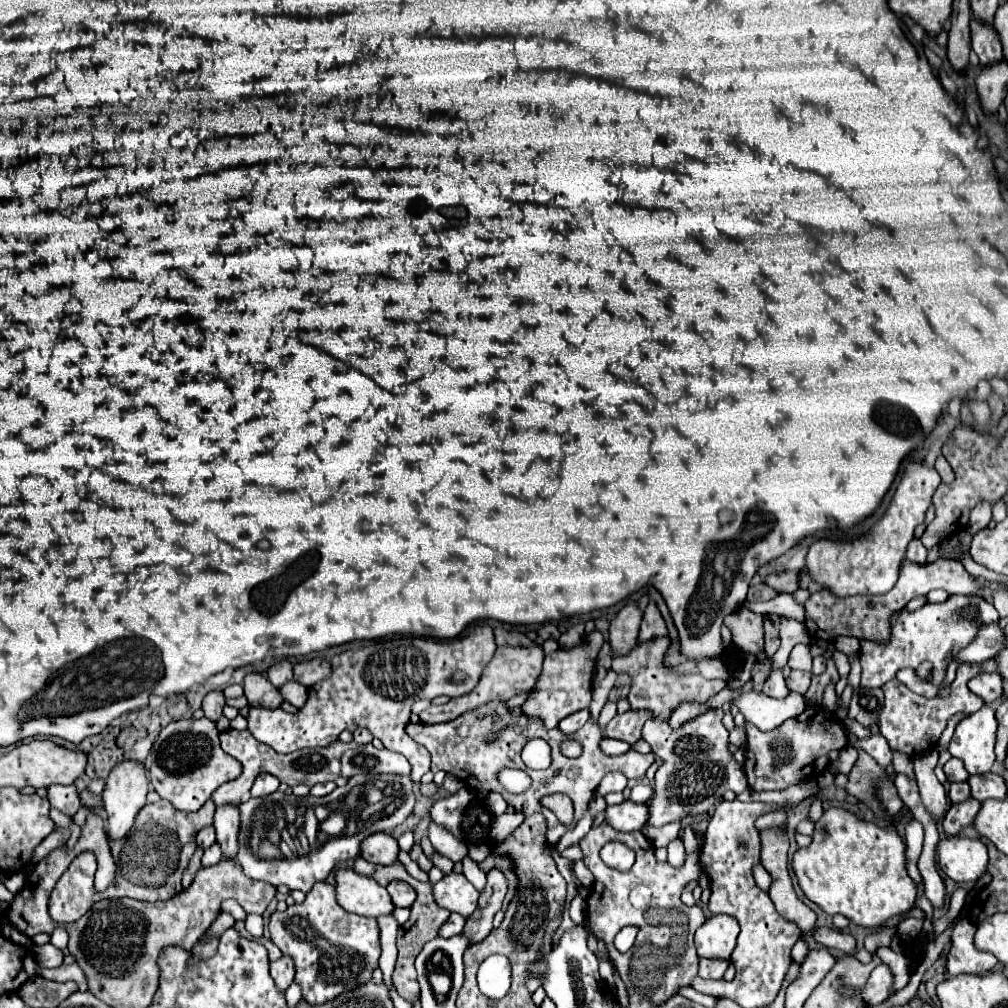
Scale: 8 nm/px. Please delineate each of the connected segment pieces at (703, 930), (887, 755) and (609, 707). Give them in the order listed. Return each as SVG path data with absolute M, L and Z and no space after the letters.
M713 915L695 933L699 957L729 961L739 935L739 923L729 915Z
M873 733L871 737L867 739L855 739L853 741L853 747L855 749L861 749L861 751L867 751L881 767L887 767L891 763L891 749L889 749L889 743L883 739L883 735L879 733Z
M607 701L605 703L605 707L601 709L601 715L599 715L599 725L601 727L605 727L613 717L617 715L617 705L615 705L615 701Z

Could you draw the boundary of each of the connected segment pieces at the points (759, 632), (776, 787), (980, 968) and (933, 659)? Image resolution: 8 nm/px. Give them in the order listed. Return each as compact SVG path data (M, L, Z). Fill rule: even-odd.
M743 605L741 609L725 617L725 625L731 629L733 643L739 649L753 653L757 659L765 659L765 655L759 655L763 653L763 635L765 635L763 615L755 615Z
M807 706L803 715L787 719L785 723L781 723L777 729L773 731L759 731L755 725L745 723L745 733L747 733L747 753L745 753L745 773L747 773L747 783L753 791L783 791L791 785L797 785L805 779L803 769L809 765L815 765L815 761L823 761L825 765L829 763L829 751L833 749L841 749L847 745L847 729L843 727L843 723L835 717L835 713L827 711L821 706Z
M967 917L959 919L951 933L951 951L947 957L947 973L949 975L961 975L961 973L973 973L983 975L991 971L997 965L997 959L991 953L983 953L977 947L973 947L973 935L975 935L975 923Z
M953 595L945 603L927 603L917 611L903 609L891 627L889 641L859 639L859 659L863 667L861 685L883 685L891 681L901 667L917 667L925 659L937 667L937 675L933 675L931 683L939 685L945 677L945 659L949 659L953 651L967 647L973 635L977 635L977 627L981 627L981 623L993 623L993 619L999 619L997 609L977 595Z

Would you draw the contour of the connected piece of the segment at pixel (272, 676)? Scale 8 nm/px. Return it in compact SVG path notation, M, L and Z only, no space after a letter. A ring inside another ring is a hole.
M283 659L283 661L273 663L273 665L269 667L269 671L267 671L267 677L269 677L269 681L271 681L275 687L281 687L283 683L291 681L291 679L293 679L293 665L291 665L291 661Z

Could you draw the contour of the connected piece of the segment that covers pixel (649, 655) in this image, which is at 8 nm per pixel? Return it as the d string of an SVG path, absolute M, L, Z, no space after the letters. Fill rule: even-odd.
M657 637L657 639L649 639L649 641L637 641L633 651L629 651L623 657L615 657L611 665L612 670L627 673L633 679L631 693L629 693L631 709L649 709L653 713L653 717L659 717L659 719L669 719L673 709L683 699L705 703L711 695L715 695L717 691L723 689L721 687L723 681L717 681L717 679L707 681L699 673L697 675L679 675L677 677L673 673L673 669L665 669L663 667L663 655L665 655L667 647L669 647L667 637Z

